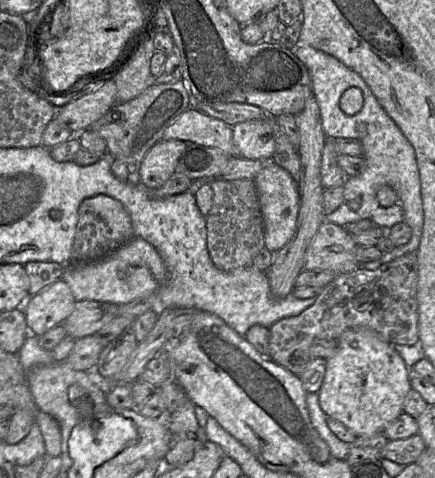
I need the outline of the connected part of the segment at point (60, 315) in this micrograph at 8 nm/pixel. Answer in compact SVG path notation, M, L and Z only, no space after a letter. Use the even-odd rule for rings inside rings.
M62 278L28 297L23 310L29 334L40 336L62 324L74 310L75 303L72 290Z

